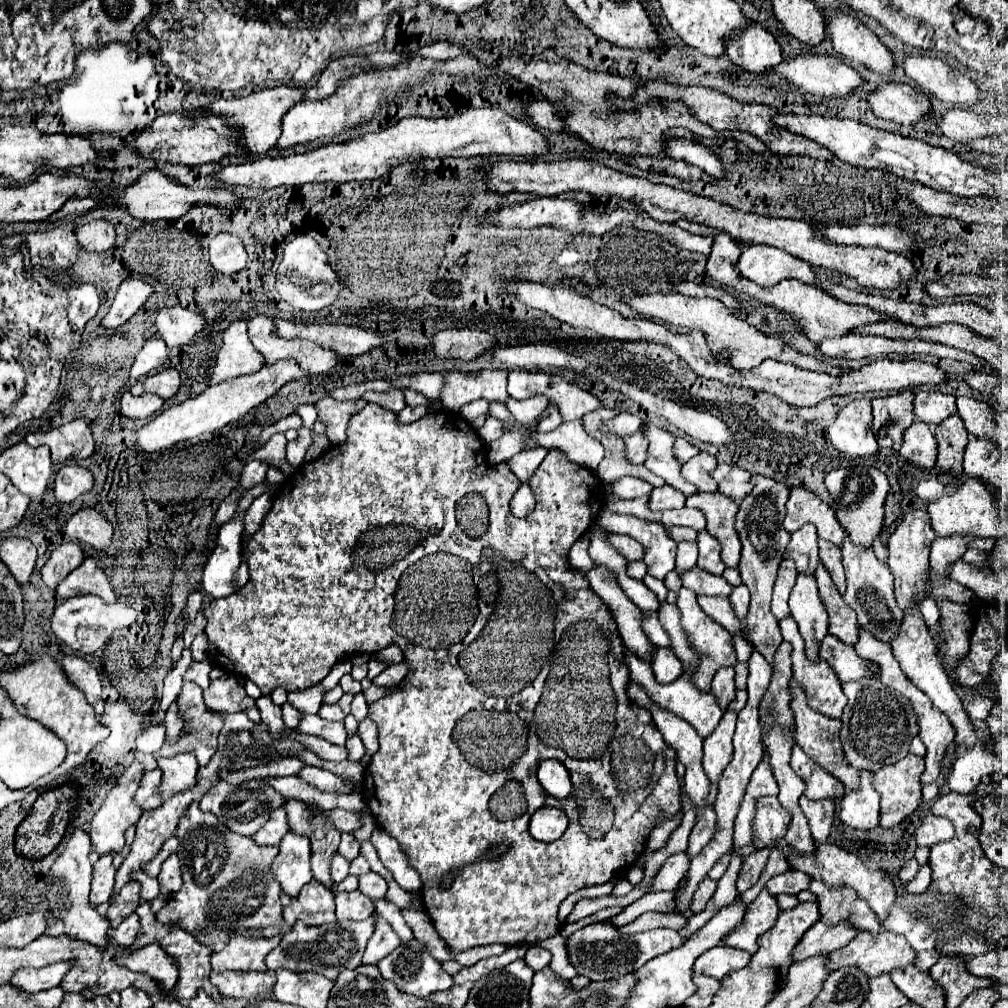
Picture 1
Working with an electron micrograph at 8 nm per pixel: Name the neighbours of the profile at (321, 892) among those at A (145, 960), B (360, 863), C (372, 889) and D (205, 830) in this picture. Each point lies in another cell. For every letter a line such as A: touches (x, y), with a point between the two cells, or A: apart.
A: apart
B: apart
C: apart
D: touches (284, 919)

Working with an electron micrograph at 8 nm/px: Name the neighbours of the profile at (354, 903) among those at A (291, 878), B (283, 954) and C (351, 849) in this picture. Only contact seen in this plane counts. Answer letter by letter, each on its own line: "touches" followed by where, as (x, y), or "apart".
A: apart
B: touches (355, 920)
C: apart

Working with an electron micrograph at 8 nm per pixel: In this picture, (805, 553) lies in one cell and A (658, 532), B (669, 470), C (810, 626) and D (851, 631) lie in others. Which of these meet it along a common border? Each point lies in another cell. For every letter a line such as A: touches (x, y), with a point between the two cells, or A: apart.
A: apart
B: apart
C: touches (806, 574)
D: touches (816, 569)

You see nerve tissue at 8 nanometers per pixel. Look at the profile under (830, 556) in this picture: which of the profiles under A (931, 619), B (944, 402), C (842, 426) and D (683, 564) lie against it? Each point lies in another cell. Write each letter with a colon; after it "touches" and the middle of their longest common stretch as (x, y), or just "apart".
A: apart
B: apart
C: apart
D: apart

